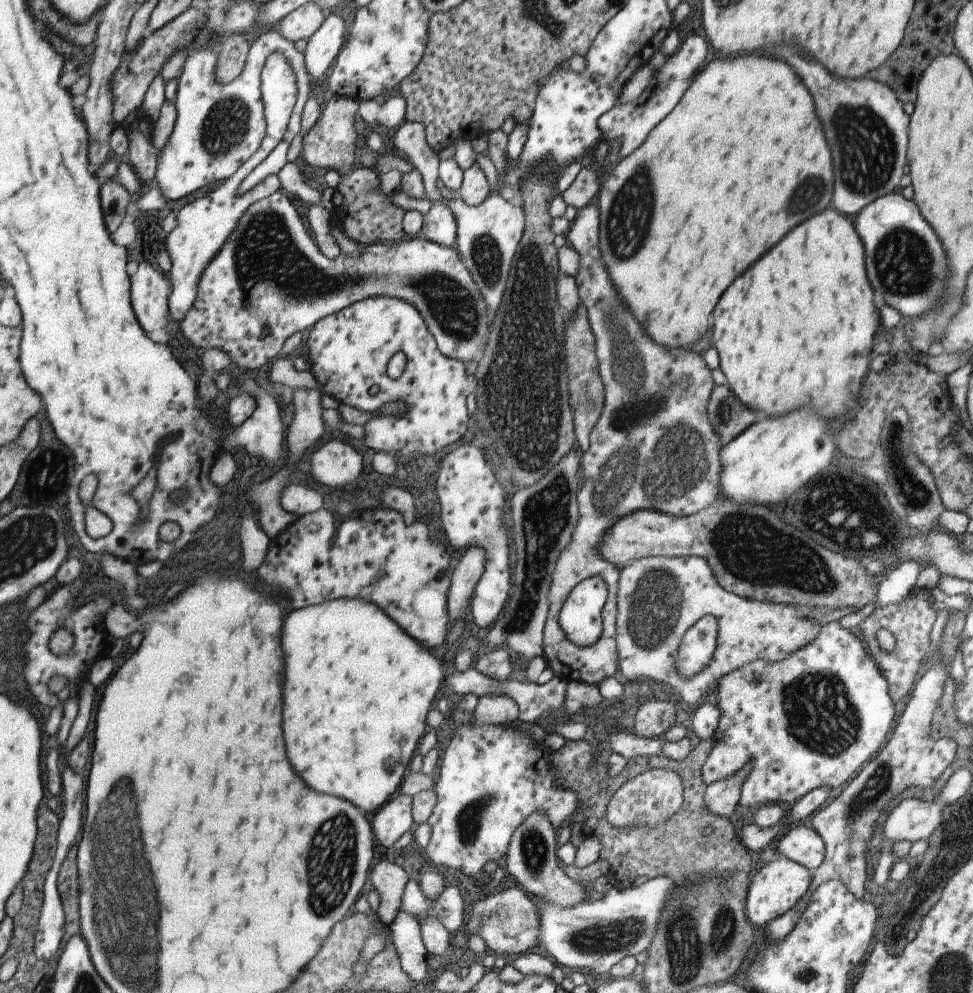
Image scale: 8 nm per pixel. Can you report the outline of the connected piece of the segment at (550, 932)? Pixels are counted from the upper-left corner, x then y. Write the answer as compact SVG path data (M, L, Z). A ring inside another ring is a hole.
M658 876L636 887L614 886L605 894L603 900L588 900L568 908L554 906L552 902L542 902L538 908L540 912L538 948L550 960L557 960L556 963L564 964L566 968L582 968L582 972L591 972L594 976L606 976L606 972L610 972L612 966L622 958L647 950L648 945L652 944L652 938L656 936L660 912L666 906L666 902L678 892L678 888L680 886L676 886L672 878Z

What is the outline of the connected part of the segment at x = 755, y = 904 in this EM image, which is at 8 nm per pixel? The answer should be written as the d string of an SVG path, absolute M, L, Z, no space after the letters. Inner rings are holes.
M778 856L776 860L765 864L750 881L745 903L745 913L749 921L764 926L771 920L784 916L806 894L812 877L812 871L789 858Z

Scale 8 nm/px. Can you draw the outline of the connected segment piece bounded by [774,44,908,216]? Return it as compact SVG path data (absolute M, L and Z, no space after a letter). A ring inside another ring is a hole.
M792 44L776 46L774 54L802 76L806 88L810 88L814 96L834 156L834 209L854 216L877 198L899 191L902 168L906 164L908 116L902 112L902 104L894 92L886 88L886 84L870 78L842 80L832 74L828 76L828 70L820 62ZM862 142L864 146L858 148Z

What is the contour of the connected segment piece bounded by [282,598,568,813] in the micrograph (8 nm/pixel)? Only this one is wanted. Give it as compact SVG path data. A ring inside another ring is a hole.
M343 598L322 606L292 610L282 628L282 646L286 652L284 696L288 706L284 712L284 738L288 758L310 788L346 798L363 813L382 808L399 792L418 741L426 732L426 715L433 708L434 698L442 686L458 696L476 694L480 698L506 694L519 704L519 719L527 723L560 710L566 700L568 680L558 676L539 685L511 679L498 682L480 674L476 668L464 672L454 669L446 674L438 652L410 638L382 608L364 600Z

